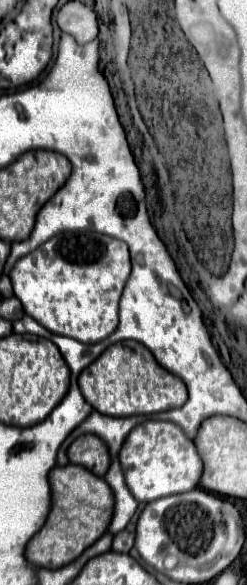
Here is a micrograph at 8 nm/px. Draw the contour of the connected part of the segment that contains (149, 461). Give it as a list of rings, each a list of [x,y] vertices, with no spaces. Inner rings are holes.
[[[144,421],[134,427],[122,445],[120,463],[128,489],[142,503],[196,489],[204,471],[204,463],[196,451],[194,441],[188,439],[186,433],[170,421]]]

